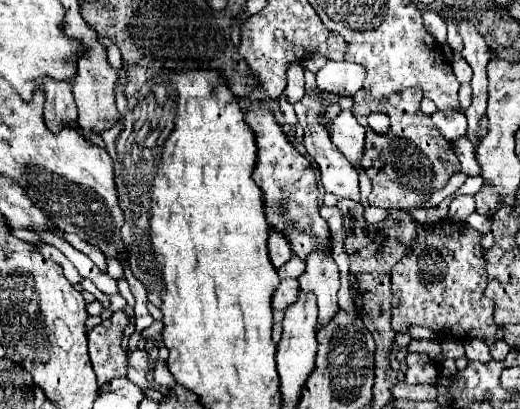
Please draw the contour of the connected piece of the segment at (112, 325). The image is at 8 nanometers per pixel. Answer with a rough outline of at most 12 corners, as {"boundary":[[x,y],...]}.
{"boundary":[[120,310],[88,332],[100,386],[128,374],[122,348],[128,320]]}

